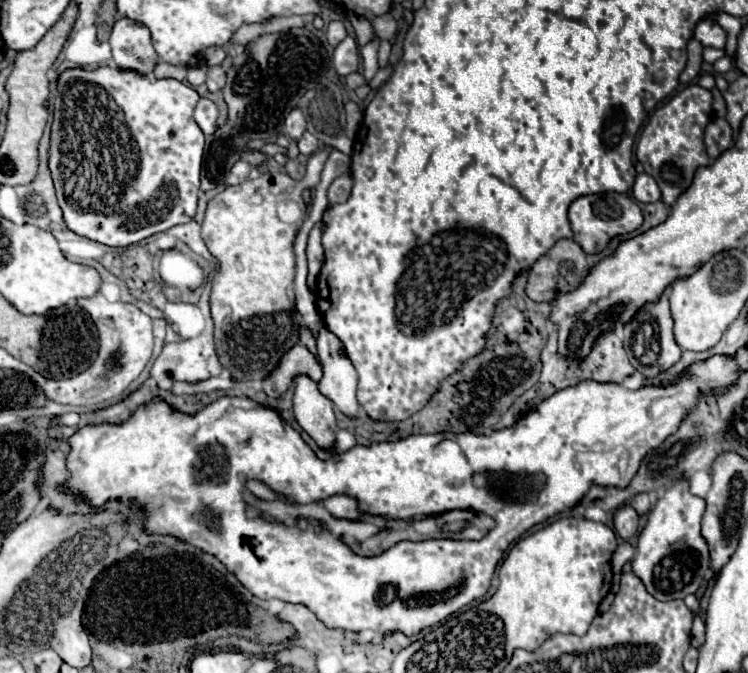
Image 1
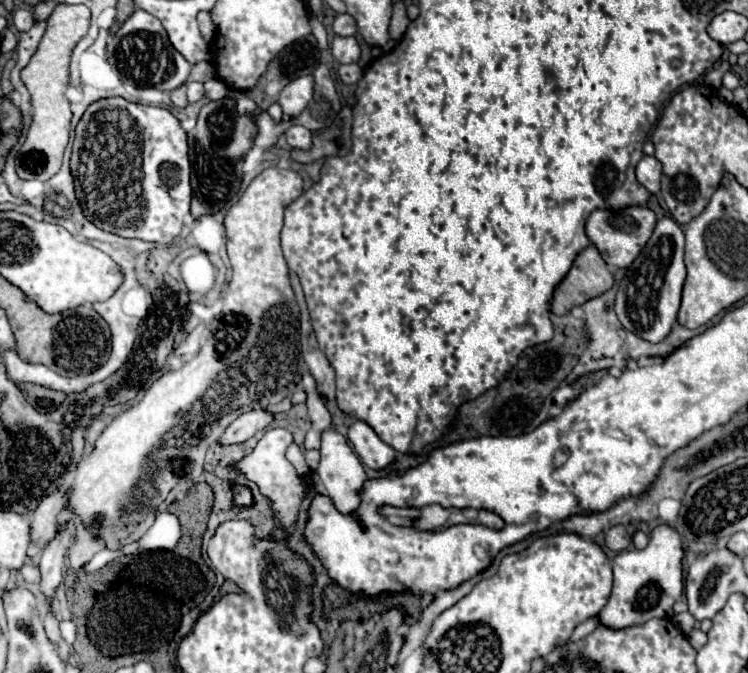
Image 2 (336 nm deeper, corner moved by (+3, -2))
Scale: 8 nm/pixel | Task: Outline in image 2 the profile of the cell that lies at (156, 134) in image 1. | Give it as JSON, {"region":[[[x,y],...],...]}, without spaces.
{"region":[[[105,98],[87,108],[75,130],[71,172],[83,214],[99,228],[157,244],[179,236],[191,202],[187,134],[179,120],[159,106]]]}

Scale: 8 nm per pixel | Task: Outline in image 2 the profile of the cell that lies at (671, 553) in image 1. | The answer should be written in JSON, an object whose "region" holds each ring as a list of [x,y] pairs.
{"region":[[[661,524],[653,530],[647,548],[643,550],[623,550],[613,558],[613,590],[605,608],[597,614],[599,624],[621,630],[629,626],[639,626],[651,618],[671,618],[673,604],[683,596],[683,560],[681,536],[673,528]]]}

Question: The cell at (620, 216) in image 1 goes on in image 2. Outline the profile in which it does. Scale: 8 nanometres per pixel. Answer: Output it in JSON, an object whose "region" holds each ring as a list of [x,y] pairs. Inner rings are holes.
{"region":[[[631,206],[631,208],[623,208],[619,212],[595,210],[595,212],[591,212],[585,230],[587,230],[589,240],[597,246],[597,250],[601,252],[603,260],[609,266],[627,268],[639,256],[639,252],[643,250],[647,240],[651,238],[655,222],[657,222],[655,214],[647,206]],[[639,240],[641,240],[641,246],[639,246]]]}

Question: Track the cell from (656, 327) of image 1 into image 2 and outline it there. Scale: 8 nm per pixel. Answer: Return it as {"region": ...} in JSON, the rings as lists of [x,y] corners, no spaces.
{"region":[[[663,216],[657,222],[647,246],[643,248],[639,258],[627,268],[627,274],[619,284],[615,298],[617,318],[627,330],[635,332],[637,336],[649,342],[663,340],[677,322],[677,310],[685,282],[683,248],[685,248],[685,236],[681,226],[673,218]]]}

